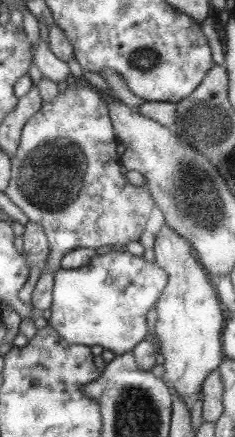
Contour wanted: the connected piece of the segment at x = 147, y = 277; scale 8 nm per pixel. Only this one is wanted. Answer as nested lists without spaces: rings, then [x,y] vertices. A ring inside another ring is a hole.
[[[108,248],[99,252],[97,256],[91,257],[91,261],[79,269],[59,268],[55,271],[52,307],[50,308],[52,315],[48,323],[69,343],[89,347],[100,345],[104,349],[113,351],[116,355],[127,353],[149,335],[147,313],[159,302],[167,281],[167,272],[163,271],[163,268],[157,266],[155,262],[146,261],[143,256],[133,255],[127,250],[117,252]],[[119,277],[127,277],[131,281],[123,290],[117,288]]]

